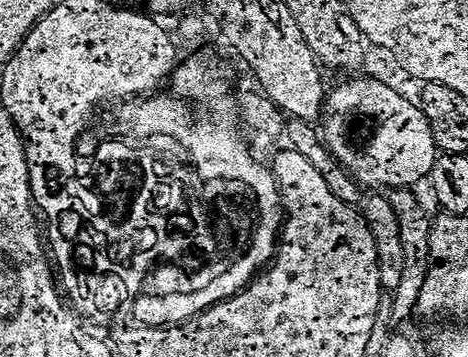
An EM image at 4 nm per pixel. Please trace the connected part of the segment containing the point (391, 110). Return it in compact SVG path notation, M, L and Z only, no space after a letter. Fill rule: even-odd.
M365 77L346 79L347 82L337 92L344 96L343 104L347 109L358 110L361 115L375 119L373 132L357 151L347 146L346 140L337 134L326 137L326 145L339 163L353 173L364 187L385 190L415 188L425 178L430 179L434 175L441 156L428 116L418 103L413 104L393 87Z

